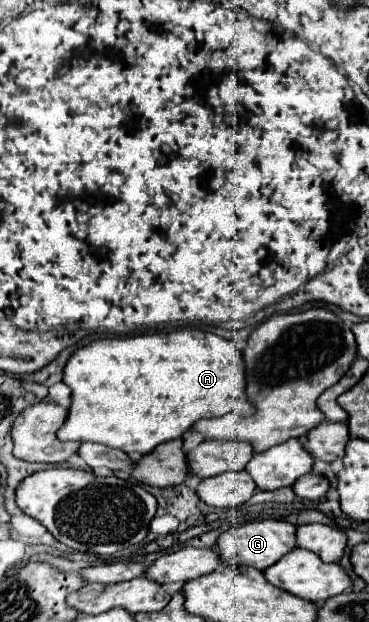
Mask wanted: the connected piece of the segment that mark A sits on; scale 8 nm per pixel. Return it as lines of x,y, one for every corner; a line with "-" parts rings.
195,328
177,329
170,333
154,332
133,338
103,338
75,350
63,370
63,382
71,390
71,406
67,420
57,430
59,440
77,436
85,440
75,442
97,442
109,448
125,450
129,456
149,454
157,444
181,438
197,420
217,418
227,413
240,416
240,404
232,404
231,392
235,378
243,380
243,414
251,414
253,406
245,396
245,366
241,352
225,338
213,332
201,332

